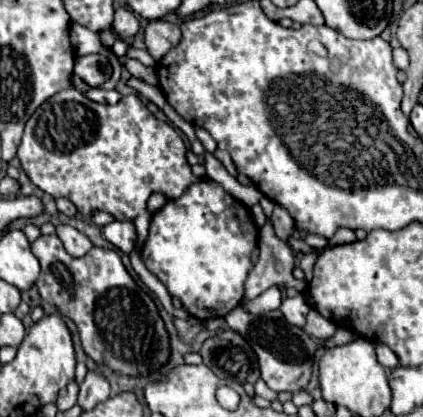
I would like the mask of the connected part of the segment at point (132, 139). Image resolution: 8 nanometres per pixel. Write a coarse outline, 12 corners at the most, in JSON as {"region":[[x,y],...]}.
{"region":[[66,88],[26,122],[28,178],[90,216],[132,220],[146,270],[152,192],[194,182],[178,132],[140,96],[96,104]]}

